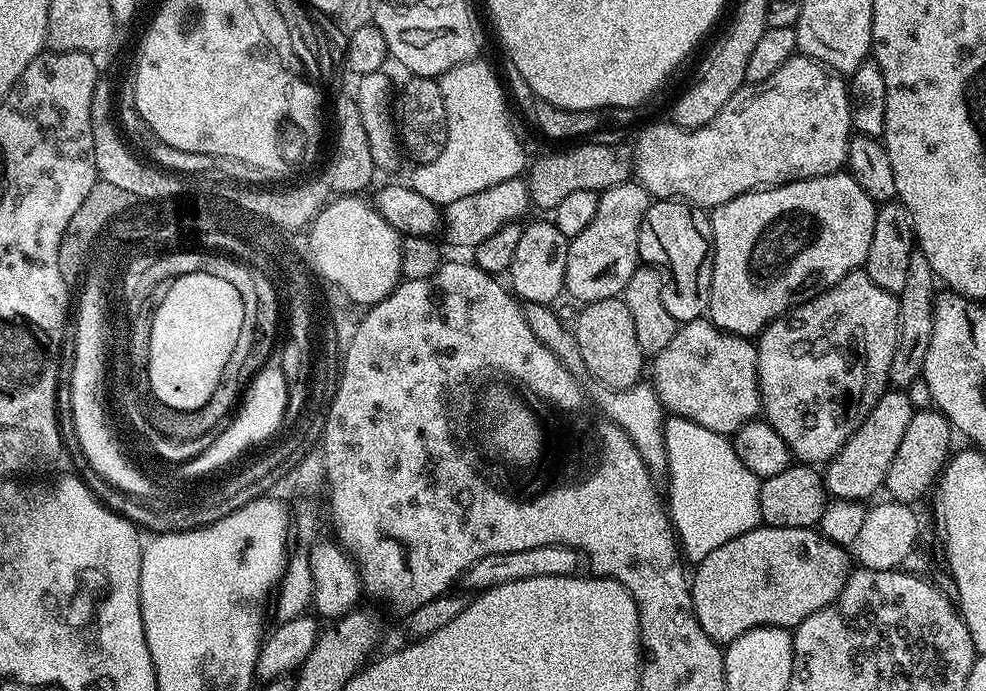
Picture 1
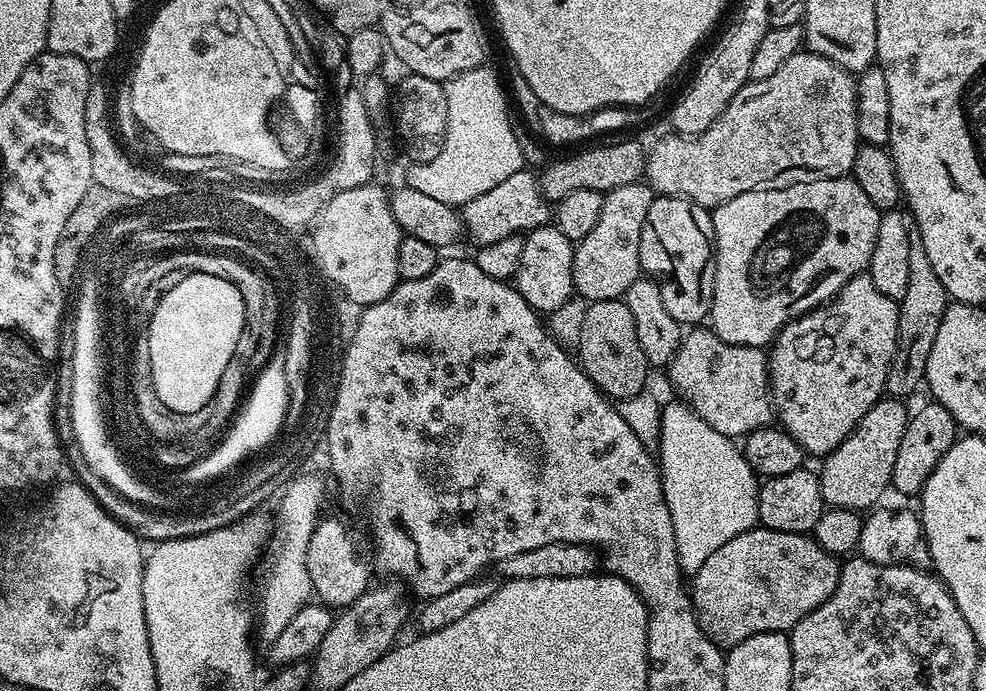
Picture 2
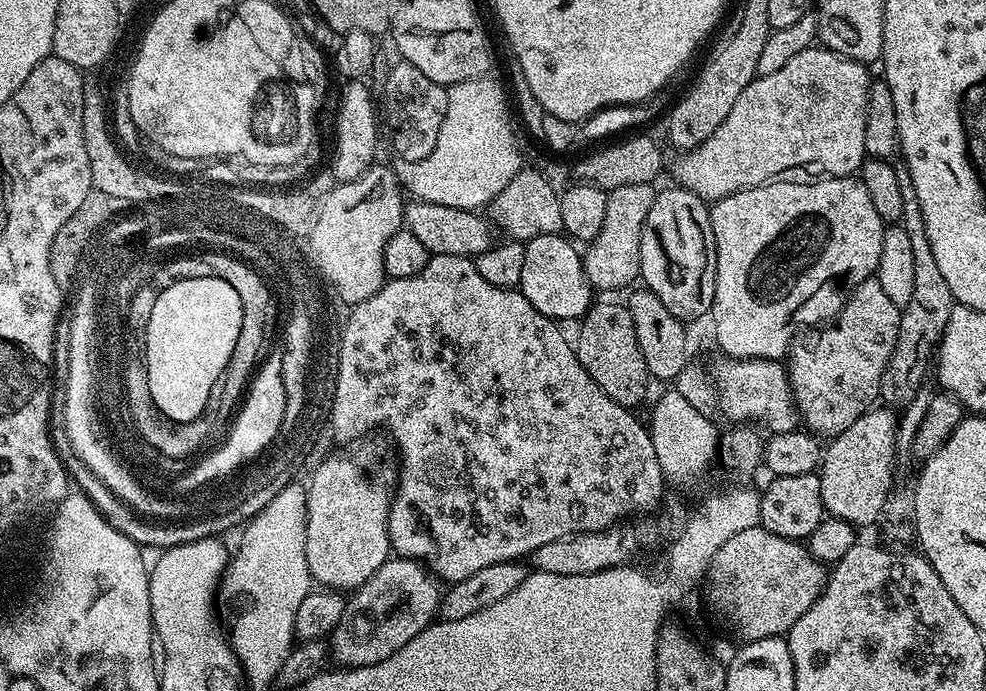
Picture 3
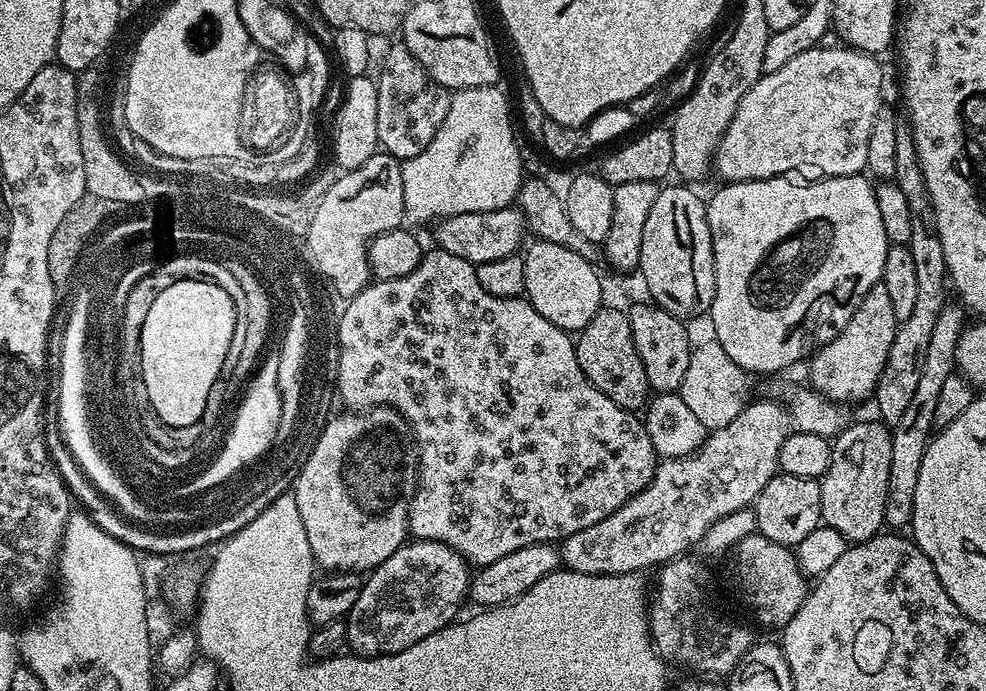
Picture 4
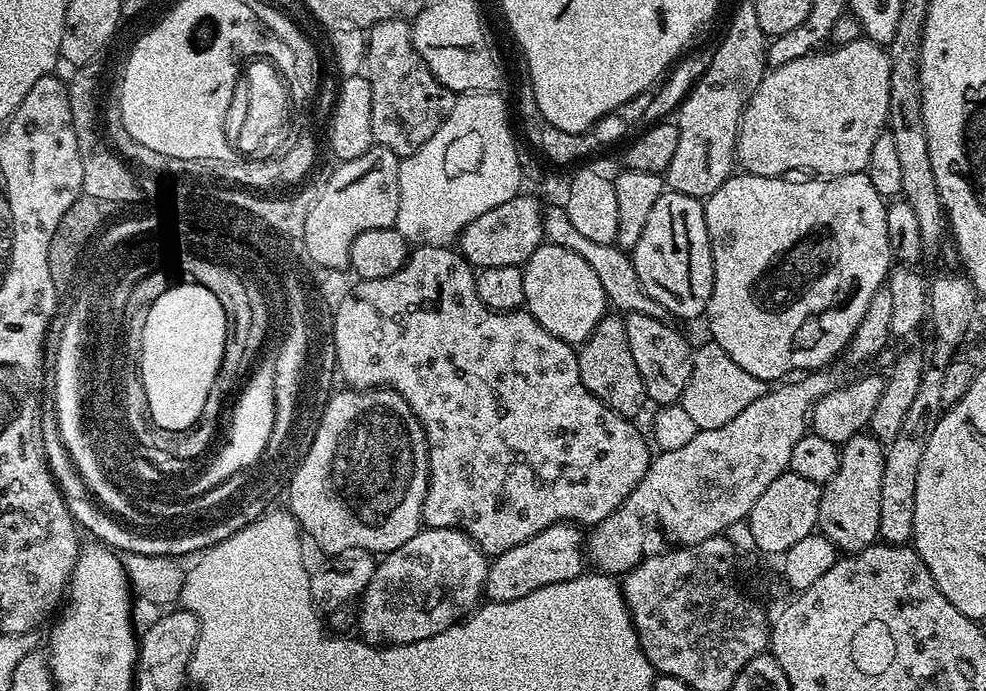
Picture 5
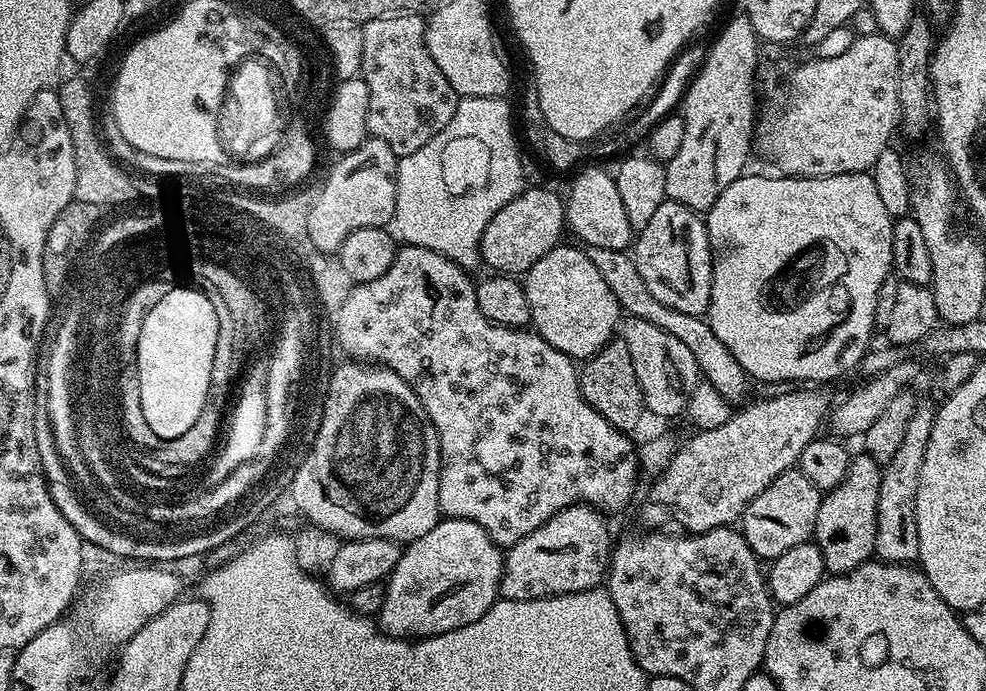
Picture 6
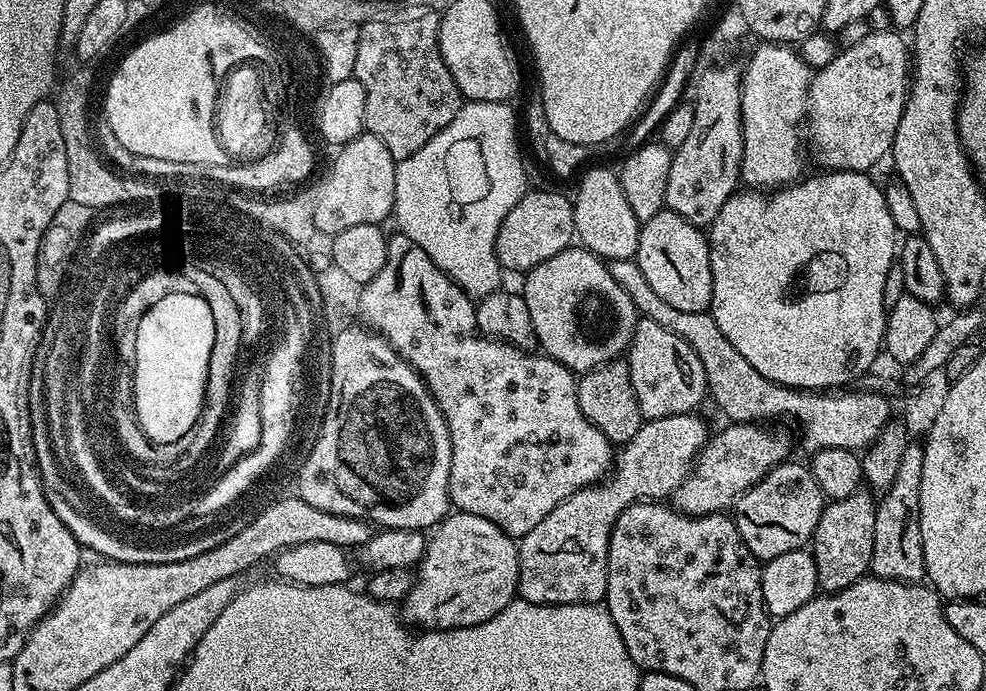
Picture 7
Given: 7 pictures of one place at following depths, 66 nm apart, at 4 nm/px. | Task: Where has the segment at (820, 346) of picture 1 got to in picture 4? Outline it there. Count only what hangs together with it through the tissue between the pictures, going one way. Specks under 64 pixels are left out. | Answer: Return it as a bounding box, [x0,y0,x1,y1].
[811,282,898,406]

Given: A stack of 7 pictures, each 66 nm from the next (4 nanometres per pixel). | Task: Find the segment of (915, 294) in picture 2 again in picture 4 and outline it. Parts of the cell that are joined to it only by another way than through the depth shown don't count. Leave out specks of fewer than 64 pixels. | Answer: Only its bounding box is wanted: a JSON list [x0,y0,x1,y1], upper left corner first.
[874,122,948,426]

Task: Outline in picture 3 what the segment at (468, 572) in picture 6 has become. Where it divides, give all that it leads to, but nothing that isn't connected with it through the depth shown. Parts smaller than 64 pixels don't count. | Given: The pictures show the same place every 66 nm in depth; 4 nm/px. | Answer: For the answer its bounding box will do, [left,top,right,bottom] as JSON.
[330,558,442,668]

